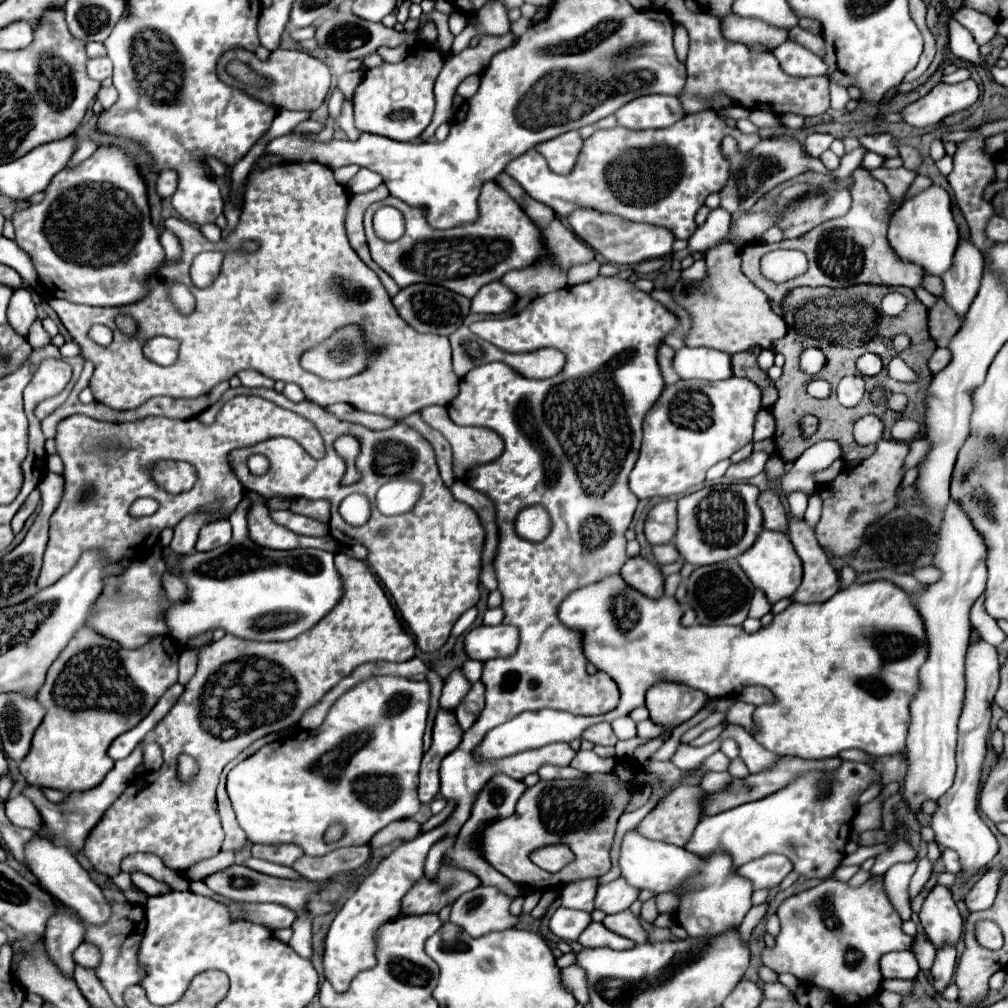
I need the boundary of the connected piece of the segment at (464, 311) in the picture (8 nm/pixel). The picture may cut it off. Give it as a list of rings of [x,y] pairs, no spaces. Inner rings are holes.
[[[433,284],[407,286],[393,298],[393,306],[397,308],[399,316],[413,330],[423,332],[423,334],[437,334],[437,336],[451,336],[451,332],[455,332],[463,324],[465,316],[469,314],[469,304],[471,304],[469,298],[459,296],[447,288],[433,286]]]

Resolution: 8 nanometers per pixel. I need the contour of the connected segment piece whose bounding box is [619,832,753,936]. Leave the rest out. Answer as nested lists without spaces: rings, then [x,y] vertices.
[[[627,832],[621,844],[619,856],[621,876],[639,890],[651,890],[653,894],[671,892],[679,898],[675,922],[687,930],[689,936],[721,934],[727,928],[739,926],[751,908],[751,882],[743,880],[733,868],[727,852],[713,852],[711,856],[695,856],[681,846],[655,842]]]

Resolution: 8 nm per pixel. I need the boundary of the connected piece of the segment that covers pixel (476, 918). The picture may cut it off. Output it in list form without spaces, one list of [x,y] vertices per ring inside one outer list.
[[[477,886],[457,898],[451,908],[451,922],[461,926],[473,938],[489,932],[503,932],[515,928],[519,922],[519,918],[509,912],[509,904],[511,898],[497,888]]]

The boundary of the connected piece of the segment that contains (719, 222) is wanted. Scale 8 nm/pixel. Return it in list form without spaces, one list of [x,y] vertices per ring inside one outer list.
[[[717,208],[709,214],[707,222],[695,230],[695,234],[689,238],[689,252],[699,252],[705,248],[715,246],[727,236],[731,224],[731,214],[723,208]]]

